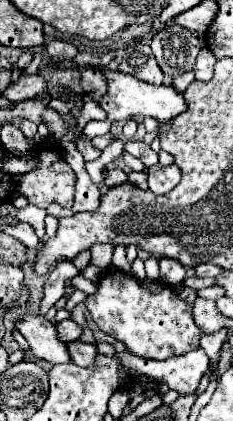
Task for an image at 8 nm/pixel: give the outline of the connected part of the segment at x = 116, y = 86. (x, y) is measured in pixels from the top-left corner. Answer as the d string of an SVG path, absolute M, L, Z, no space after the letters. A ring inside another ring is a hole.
M104 69L104 75L108 81L108 93L104 95L104 101L100 101L98 105L108 113L110 121L126 121L130 117L154 117L160 123L166 123L186 109L182 93L178 93L172 85L148 85L128 73L110 69Z

